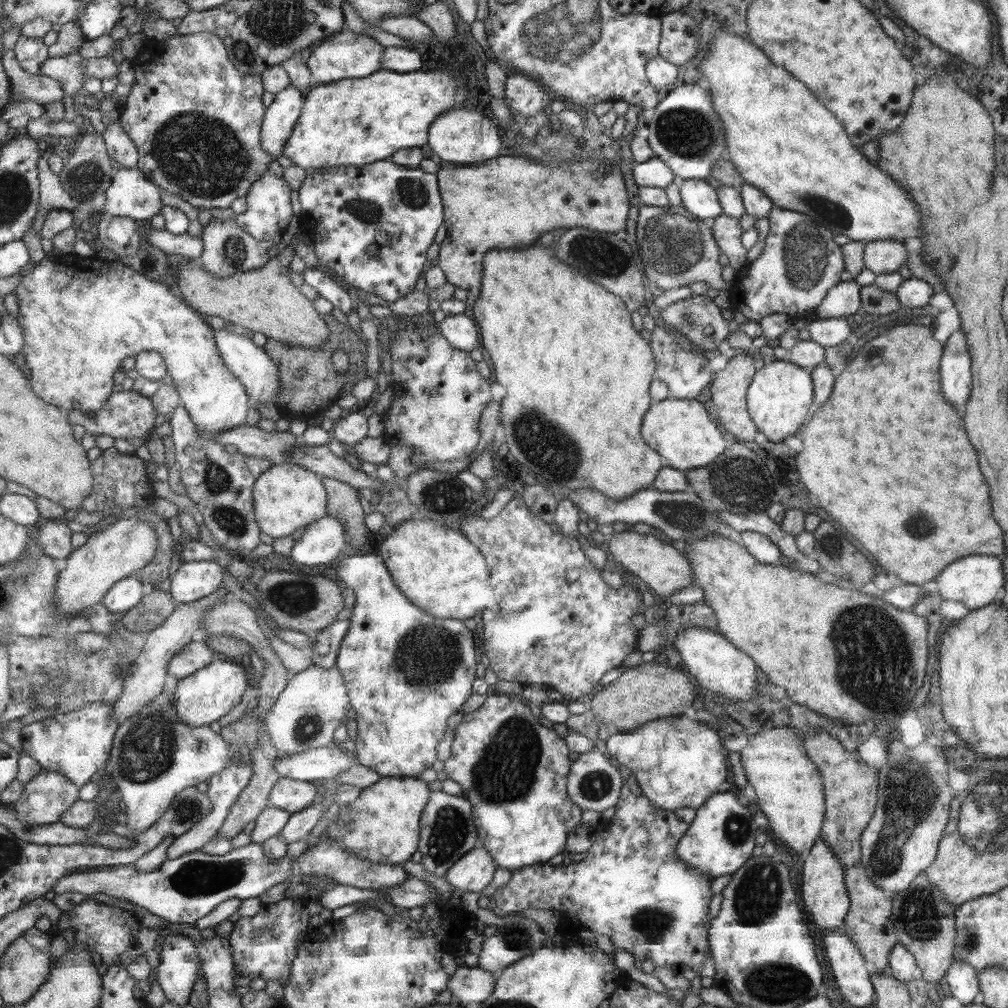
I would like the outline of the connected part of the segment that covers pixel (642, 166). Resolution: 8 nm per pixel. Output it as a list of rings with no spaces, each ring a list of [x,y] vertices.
[[[650,158],[632,167],[630,177],[637,187],[651,187],[664,189],[668,184],[677,181],[670,167],[658,158]]]

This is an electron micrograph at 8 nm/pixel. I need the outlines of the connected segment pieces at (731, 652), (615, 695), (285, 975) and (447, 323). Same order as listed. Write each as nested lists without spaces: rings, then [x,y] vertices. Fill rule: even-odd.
[[[695,625],[681,627],[674,636],[674,650],[677,652],[677,659],[685,664],[685,668],[699,682],[699,686],[735,700],[752,699],[756,695],[755,670],[758,667],[754,665],[754,659],[717,630],[707,630]]]
[[[642,662],[627,668],[616,679],[593,692],[587,712],[592,712],[594,722],[605,724],[611,732],[628,733],[647,721],[683,715],[683,710],[691,704],[693,698],[693,684],[681,671]]]
[[[307,898],[281,899],[275,903],[261,903],[259,911],[251,918],[240,917],[232,923],[231,932],[226,939],[233,950],[234,971],[240,977],[263,978],[277,980],[280,984],[279,992],[287,984],[290,978],[290,968],[295,960],[298,941],[302,936],[309,935],[307,925],[309,924],[309,912],[306,909]],[[254,930],[260,932],[256,937],[252,935]]]
[[[464,314],[446,316],[436,327],[447,343],[457,350],[468,353],[478,345],[476,328]]]

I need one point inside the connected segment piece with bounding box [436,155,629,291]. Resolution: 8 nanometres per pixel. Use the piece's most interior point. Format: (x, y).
(507, 202)

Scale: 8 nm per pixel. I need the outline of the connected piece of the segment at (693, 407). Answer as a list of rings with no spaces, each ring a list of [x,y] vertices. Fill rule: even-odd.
[[[667,398],[651,403],[651,410],[647,409],[647,418],[643,418],[643,438],[647,438],[647,445],[651,450],[659,450],[663,454],[666,466],[685,472],[689,469],[701,468],[713,462],[723,450],[725,440],[719,434],[715,422],[709,420],[705,408],[695,399]]]

